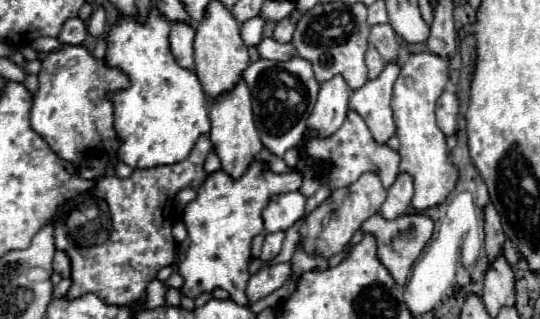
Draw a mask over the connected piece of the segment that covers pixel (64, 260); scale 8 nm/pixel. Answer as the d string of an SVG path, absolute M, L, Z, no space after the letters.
M56 251L54 261L52 261L52 269L54 269L60 277L64 277L64 279L68 279L68 277L70 277L70 259L66 257L66 253Z

